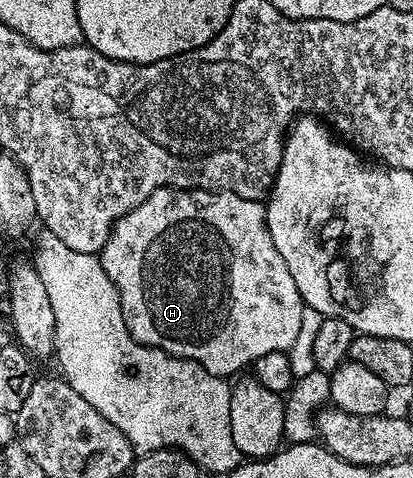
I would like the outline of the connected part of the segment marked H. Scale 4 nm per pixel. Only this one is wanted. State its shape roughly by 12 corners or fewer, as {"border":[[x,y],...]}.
{"border":[[162,187],[101,262],[128,333],[231,377],[305,304],[260,200]]}

